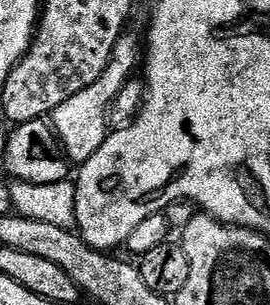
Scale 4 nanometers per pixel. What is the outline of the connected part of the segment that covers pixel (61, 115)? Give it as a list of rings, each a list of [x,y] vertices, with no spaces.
[[[122,33],[121,39],[115,44],[113,58],[107,64],[103,76],[95,80],[83,92],[75,92],[71,100],[63,100],[59,108],[55,108],[51,115],[51,125],[53,133],[57,136],[57,141],[63,151],[64,157],[73,164],[84,164],[99,152],[99,148],[105,143],[107,129],[111,122],[111,111],[113,101],[123,92],[123,88],[130,85],[133,69],[139,66],[139,51],[143,46],[143,38],[137,34]]]

